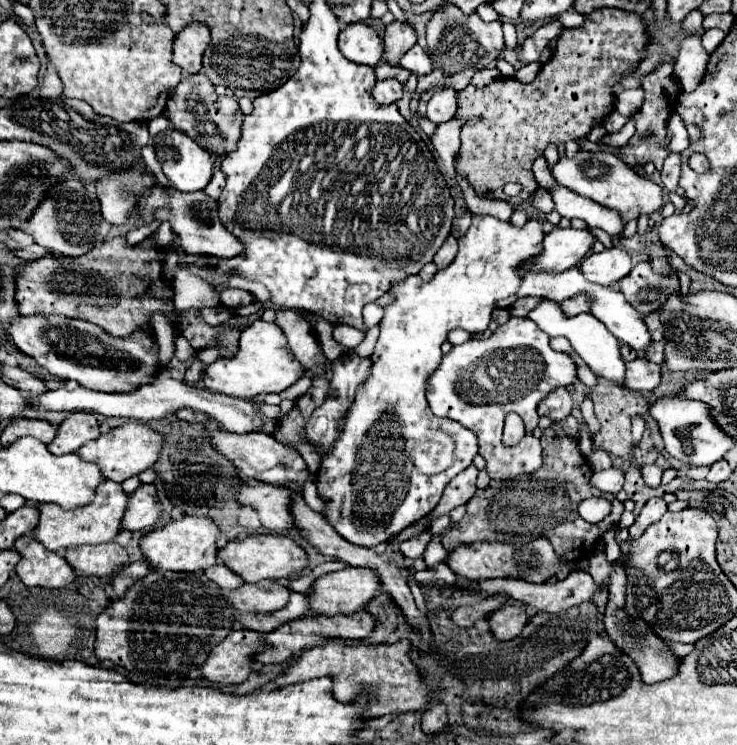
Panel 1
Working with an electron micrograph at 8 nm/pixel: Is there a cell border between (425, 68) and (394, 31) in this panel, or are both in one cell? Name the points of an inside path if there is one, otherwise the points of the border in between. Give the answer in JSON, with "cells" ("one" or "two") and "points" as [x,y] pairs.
{"cells":"two","points":[[400,66],[400,60],[402,60],[403,55],[405,55],[405,53],[407,53],[409,49],[412,49],[417,44]]}

